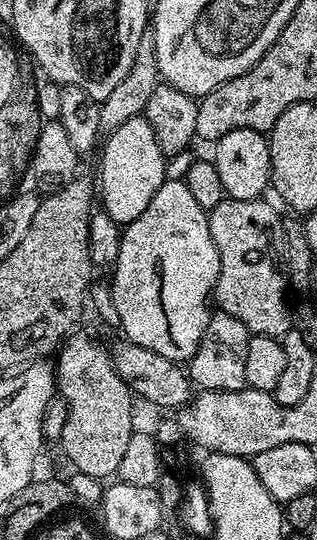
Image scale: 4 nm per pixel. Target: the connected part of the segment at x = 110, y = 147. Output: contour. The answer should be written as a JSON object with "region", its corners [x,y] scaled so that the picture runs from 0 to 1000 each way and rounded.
{"region":[[[454,213],[420,217],[388,233],[363,239],[360,244],[341,246],[341,252],[328,257],[325,274],[328,267],[331,278],[319,285],[312,378],[356,409],[391,419],[426,411],[426,404],[438,404],[438,396],[451,396],[451,389],[464,389],[464,381],[476,381],[476,367],[489,367],[502,344],[524,335],[517,311],[527,293],[514,285],[514,278],[502,278],[502,263],[489,259],[489,241],[476,241],[476,233],[461,226]]]}

